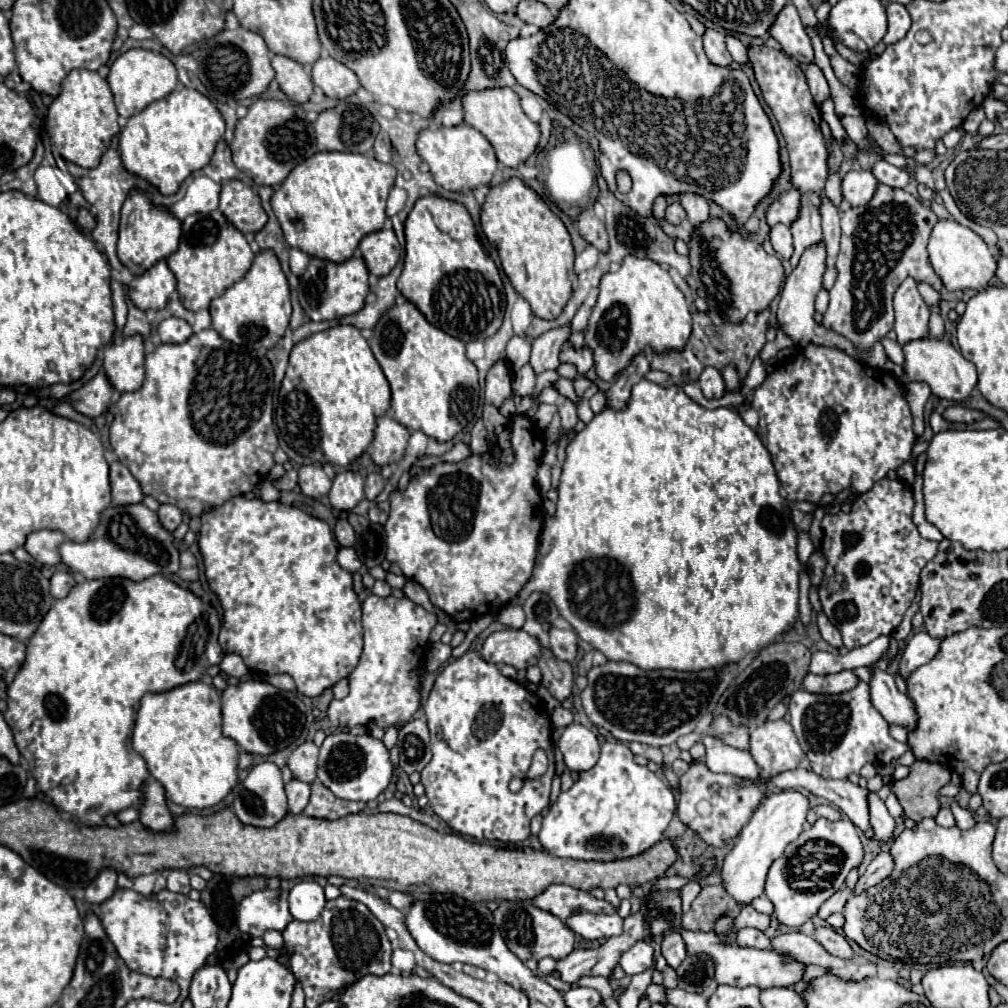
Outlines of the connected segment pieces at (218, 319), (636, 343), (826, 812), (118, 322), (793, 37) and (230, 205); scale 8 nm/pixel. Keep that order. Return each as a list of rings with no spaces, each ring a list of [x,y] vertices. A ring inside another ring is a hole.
[[[259,251],[245,277],[213,299],[209,311],[213,317],[213,329],[229,343],[271,349],[285,335],[291,319],[289,283],[279,267],[277,255],[273,251]]]
[[[627,255],[615,273],[603,275],[585,337],[585,345],[595,351],[595,369],[603,381],[611,381],[647,345],[657,353],[683,349],[689,335],[689,303],[665,267],[651,259]]]
[[[819,805],[819,807],[813,807],[813,809],[809,811],[809,821],[811,821],[811,823],[813,823],[815,819],[819,819],[819,817],[825,817],[825,819],[831,819],[831,821],[841,819],[839,811],[837,811],[835,807],[831,807],[831,805]]]
[[[113,277],[111,278],[111,289],[113,293],[115,321],[115,335],[113,335],[113,341],[115,341],[115,337],[121,337],[121,335],[123,335],[123,327],[125,327],[125,321],[127,321],[127,304],[123,286]]]
[[[791,3],[783,7],[777,15],[777,21],[769,29],[769,35],[781,43],[783,51],[797,63],[811,63],[813,61],[813,45],[811,37],[805,31],[805,25],[799,19],[799,13]]]
[[[227,181],[221,185],[219,209],[241,233],[257,233],[267,223],[267,213],[261,207],[259,195],[241,181]]]

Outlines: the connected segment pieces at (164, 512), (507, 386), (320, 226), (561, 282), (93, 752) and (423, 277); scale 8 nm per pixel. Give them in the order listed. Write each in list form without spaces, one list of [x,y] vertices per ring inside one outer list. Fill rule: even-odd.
[[[161,505],[157,515],[159,515],[161,525],[165,529],[169,529],[169,531],[175,531],[181,525],[181,519],[183,519],[183,511],[179,507],[175,507],[175,505]]]
[[[497,361],[485,377],[485,399],[487,399],[487,403],[499,407],[507,397],[511,397],[513,395],[511,383],[513,383],[513,373],[511,373],[509,365],[505,361]]]
[[[325,151],[315,153],[313,157],[299,163],[287,179],[281,183],[281,187],[271,197],[271,207],[275,211],[275,217],[281,223],[283,235],[291,247],[297,247],[305,251],[311,257],[329,259],[335,263],[341,263],[343,259],[353,257],[359,241],[373,231],[379,231],[387,219],[385,215],[385,201],[387,193],[393,187],[395,181],[395,167],[389,163],[381,163],[375,157],[359,155],[359,153],[337,153],[337,151]]]
[[[511,177],[489,187],[481,207],[481,227],[497,249],[501,267],[515,291],[529,301],[537,317],[555,319],[569,301],[575,281],[575,251],[563,221],[523,179]]]
[[[153,575],[145,581],[131,581],[131,579],[123,579],[123,577],[83,581],[71,589],[71,595],[67,595],[67,599],[55,601],[51,611],[47,611],[47,615],[39,623],[35,635],[27,641],[27,657],[25,657],[23,667],[17,671],[15,679],[7,687],[7,711],[3,713],[7,725],[13,731],[15,743],[19,745],[21,755],[29,761],[31,773],[37,779],[37,787],[47,797],[53,799],[55,807],[59,807],[71,815],[77,815],[79,821],[95,827],[95,825],[103,825],[103,817],[109,813],[117,813],[125,807],[139,807],[141,805],[139,787],[147,779],[149,771],[147,771],[143,757],[139,753],[135,753],[131,747],[135,709],[139,707],[139,701],[145,693],[167,691],[167,689],[173,689],[177,685],[197,681],[211,665],[219,665],[223,661],[223,655],[225,655],[223,649],[219,647],[219,629],[221,629],[221,621],[219,621],[217,609],[209,601],[203,601],[201,597],[197,597],[193,591],[179,587],[175,581],[171,581],[165,575]]]
[[[429,195],[417,199],[405,221],[405,261],[399,291],[441,331],[463,343],[491,337],[503,321],[505,289],[497,265],[485,253],[463,203]]]

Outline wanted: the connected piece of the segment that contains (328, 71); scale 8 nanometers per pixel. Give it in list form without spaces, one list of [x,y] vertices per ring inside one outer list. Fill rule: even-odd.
[[[321,57],[311,67],[311,79],[331,99],[345,99],[359,87],[357,75],[333,57]]]

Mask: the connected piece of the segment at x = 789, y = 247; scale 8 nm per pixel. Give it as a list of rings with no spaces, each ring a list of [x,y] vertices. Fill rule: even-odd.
[[[787,225],[771,227],[771,243],[773,243],[775,253],[781,259],[789,259],[793,255],[793,239],[791,239],[791,231]]]

